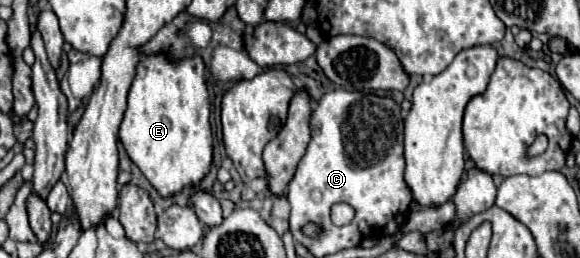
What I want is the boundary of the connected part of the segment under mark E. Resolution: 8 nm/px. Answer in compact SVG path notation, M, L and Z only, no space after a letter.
M145 56L137 64L119 140L161 198L199 186L209 174L213 136L209 126L209 92L201 56L171 64L167 56Z

